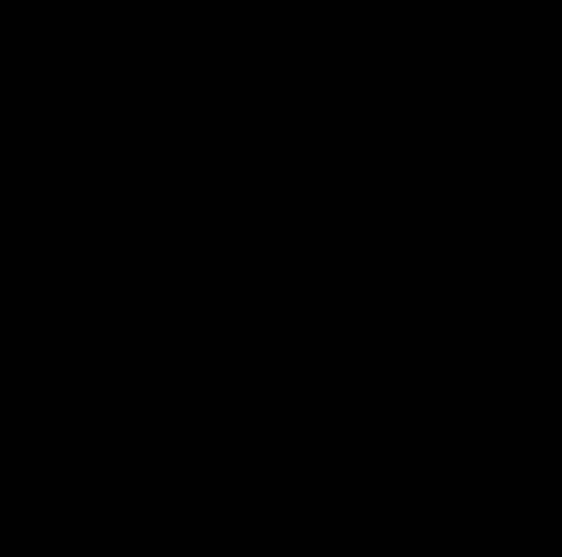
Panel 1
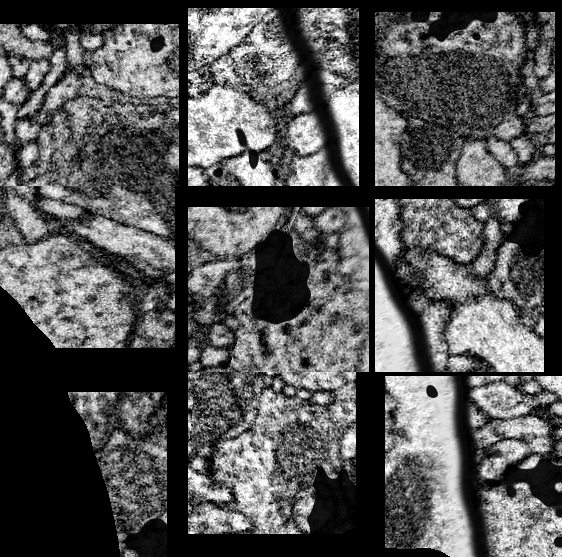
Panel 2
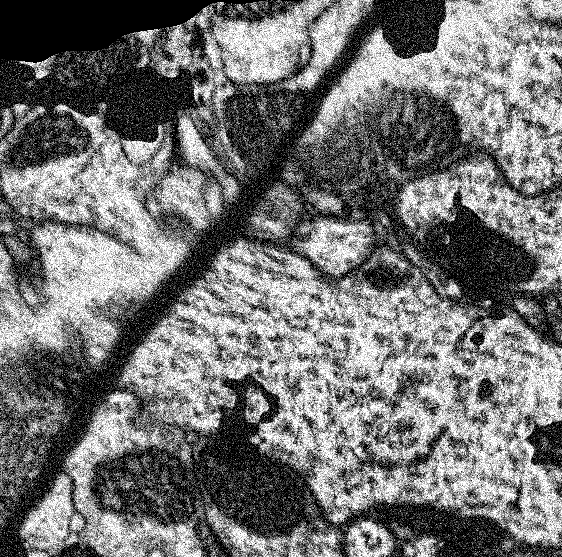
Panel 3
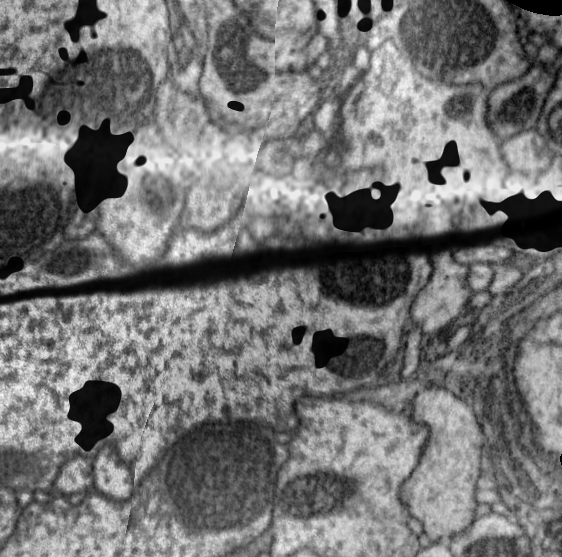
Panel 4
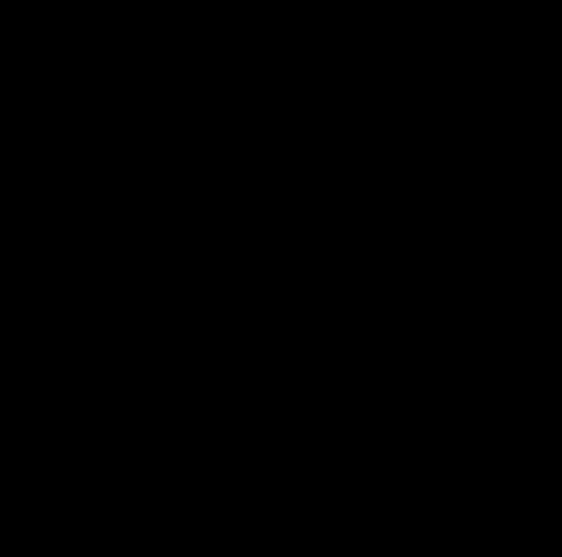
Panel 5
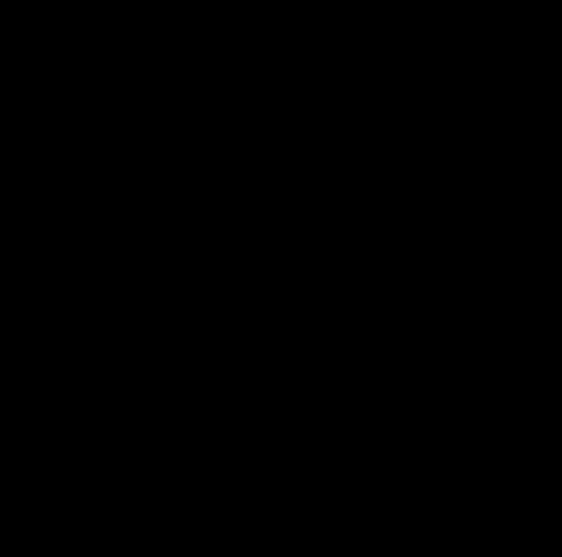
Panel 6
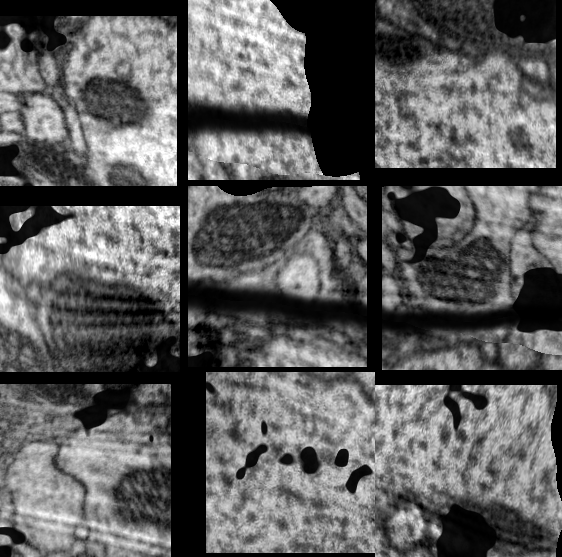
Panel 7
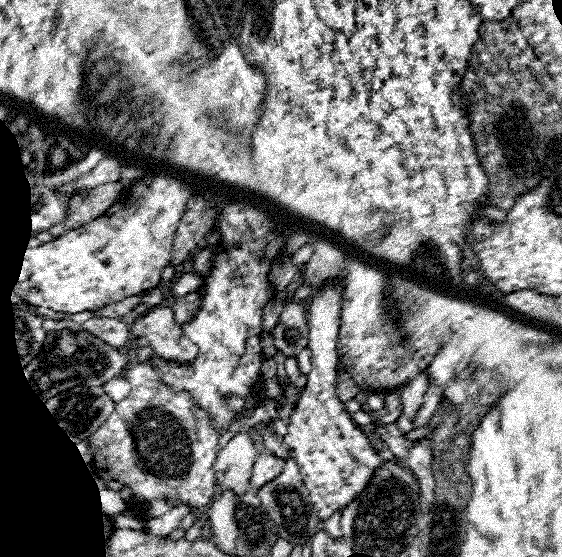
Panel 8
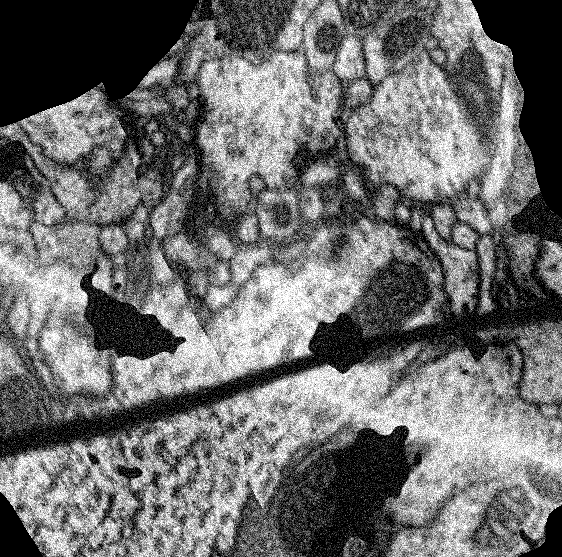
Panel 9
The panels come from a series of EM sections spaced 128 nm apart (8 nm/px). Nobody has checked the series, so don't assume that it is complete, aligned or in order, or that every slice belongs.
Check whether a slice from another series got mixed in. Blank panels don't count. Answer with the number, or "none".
2

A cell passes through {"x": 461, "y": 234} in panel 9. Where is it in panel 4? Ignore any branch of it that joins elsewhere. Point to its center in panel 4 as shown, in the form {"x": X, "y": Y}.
{"x": 481, "y": 274}

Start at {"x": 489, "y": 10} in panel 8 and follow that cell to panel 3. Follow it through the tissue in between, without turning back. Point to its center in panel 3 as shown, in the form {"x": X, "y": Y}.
{"x": 367, "y": 541}

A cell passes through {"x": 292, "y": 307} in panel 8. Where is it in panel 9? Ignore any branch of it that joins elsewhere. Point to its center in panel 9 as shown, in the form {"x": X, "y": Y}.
{"x": 277, "y": 214}

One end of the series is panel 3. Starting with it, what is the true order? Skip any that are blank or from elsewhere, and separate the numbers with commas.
3, 7, 4, 9, 8

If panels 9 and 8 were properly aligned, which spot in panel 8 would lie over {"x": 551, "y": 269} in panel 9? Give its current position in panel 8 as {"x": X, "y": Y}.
{"x": 507, "y": 461}

